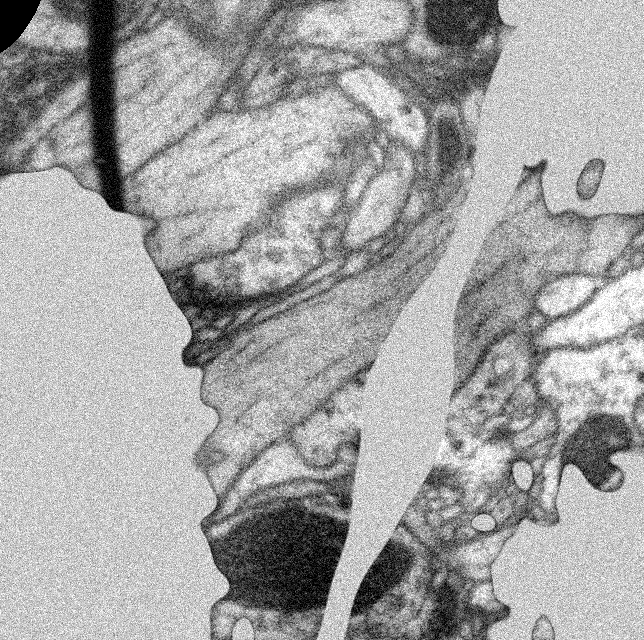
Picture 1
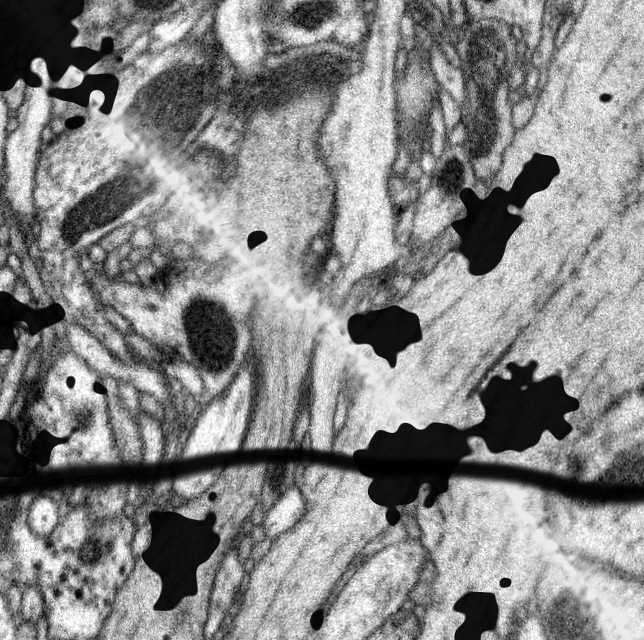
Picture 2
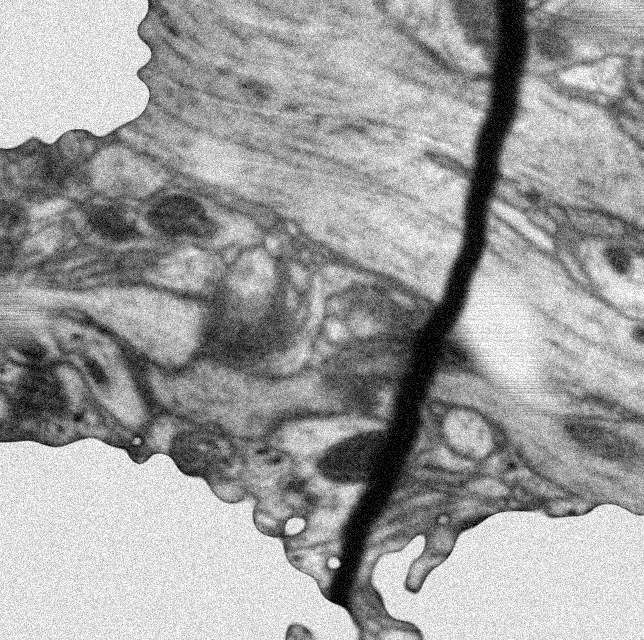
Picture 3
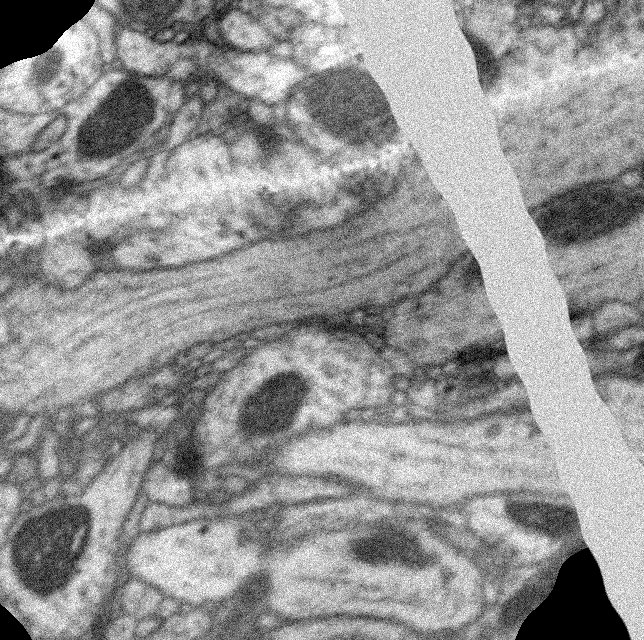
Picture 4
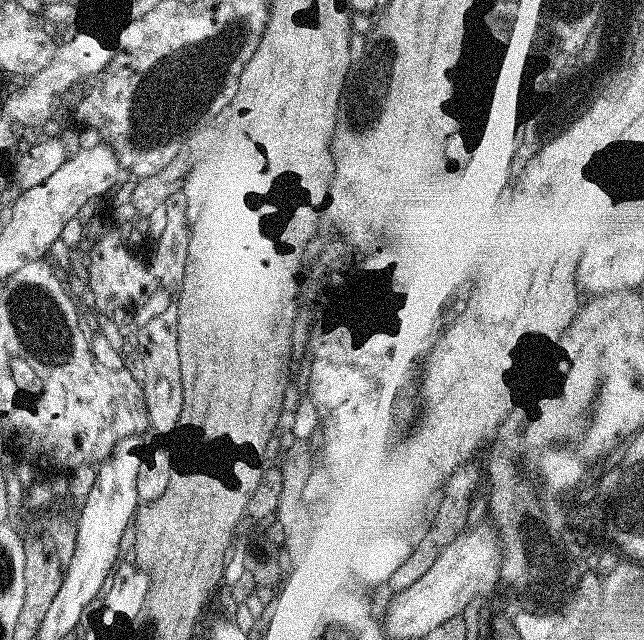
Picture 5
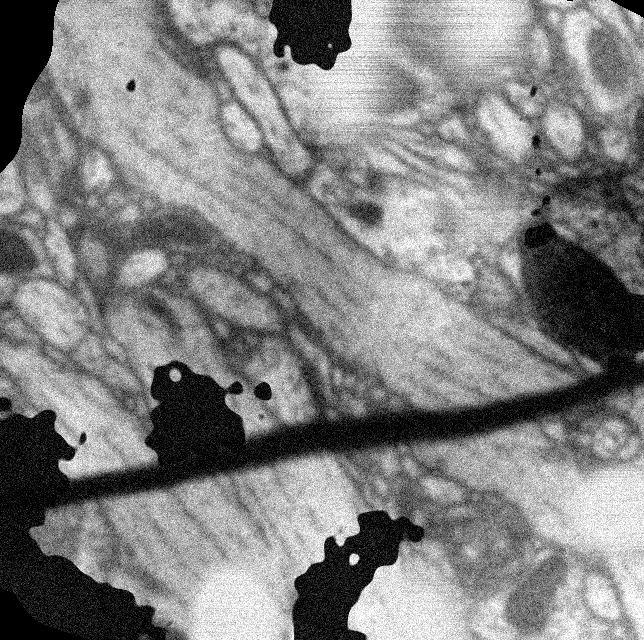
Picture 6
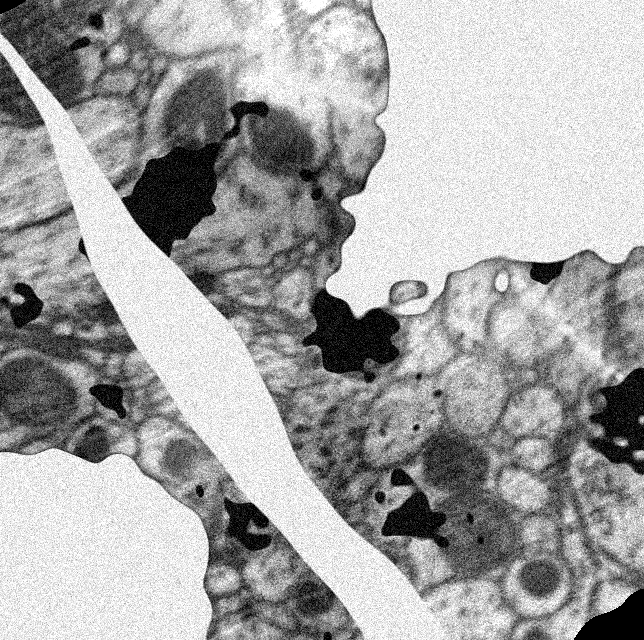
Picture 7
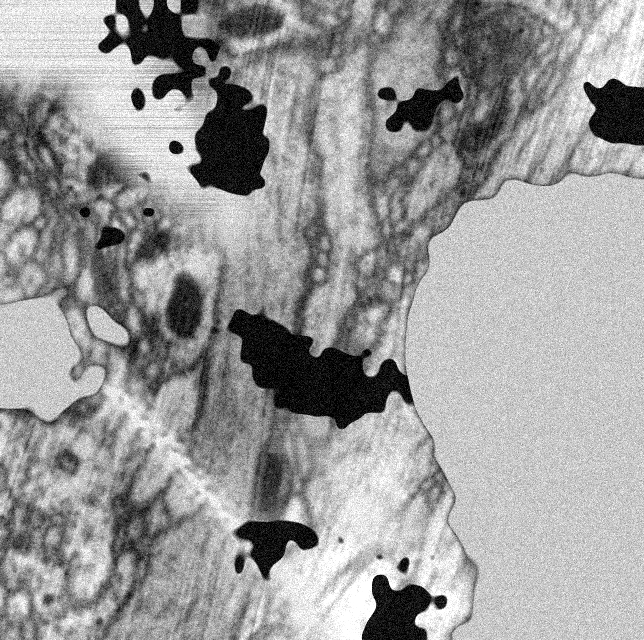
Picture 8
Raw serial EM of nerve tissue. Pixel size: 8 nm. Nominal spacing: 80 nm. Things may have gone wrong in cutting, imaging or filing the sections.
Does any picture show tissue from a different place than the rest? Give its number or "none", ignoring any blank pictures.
7

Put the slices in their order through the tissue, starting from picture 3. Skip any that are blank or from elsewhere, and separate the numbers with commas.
3, 2, 8, 6, 1, 5, 4

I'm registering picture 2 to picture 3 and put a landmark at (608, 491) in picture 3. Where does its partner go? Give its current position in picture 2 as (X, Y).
(128, 613)

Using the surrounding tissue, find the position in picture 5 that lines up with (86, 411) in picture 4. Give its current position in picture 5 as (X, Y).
(233, 547)

